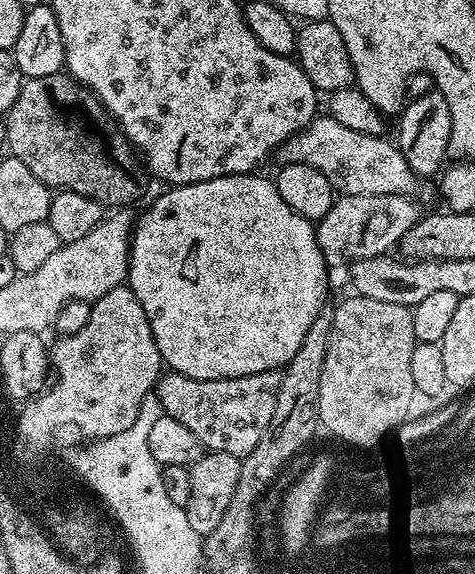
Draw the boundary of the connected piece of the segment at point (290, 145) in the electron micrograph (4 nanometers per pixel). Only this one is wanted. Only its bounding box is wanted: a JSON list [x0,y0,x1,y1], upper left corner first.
[277,114,417,196]

